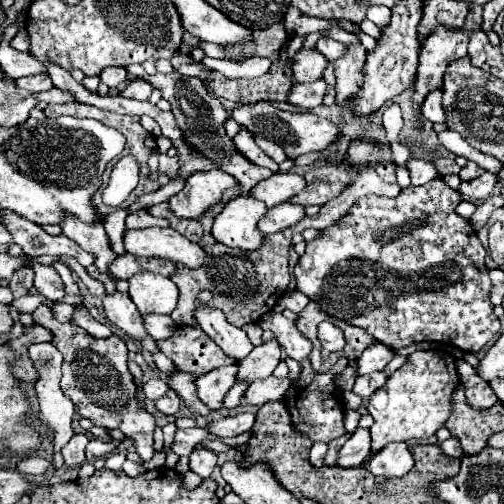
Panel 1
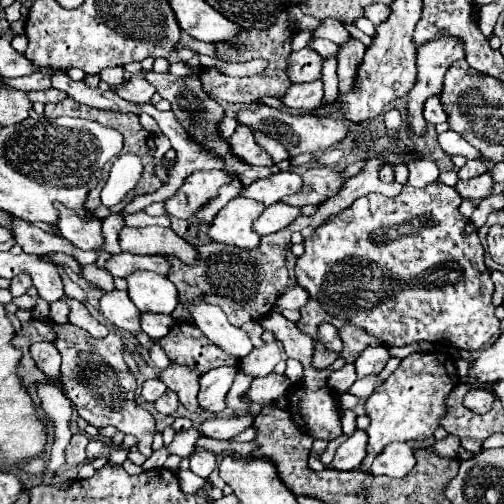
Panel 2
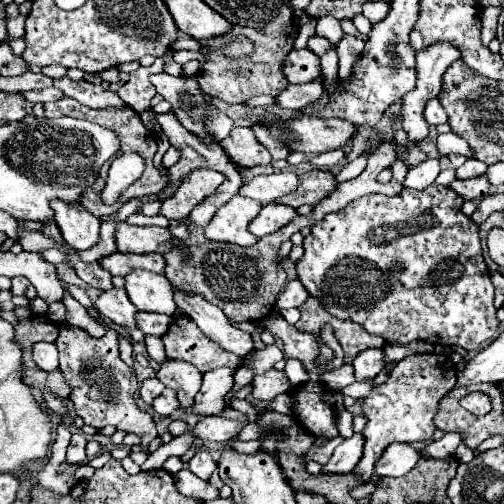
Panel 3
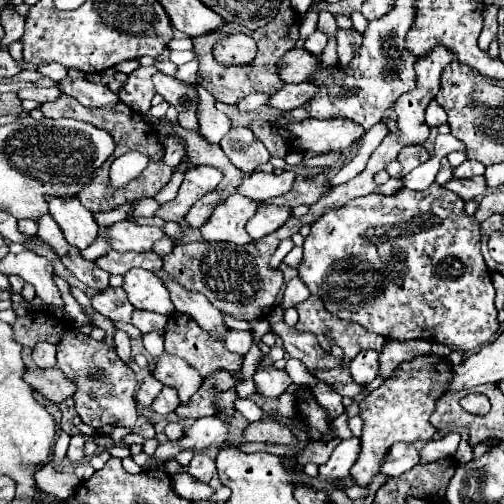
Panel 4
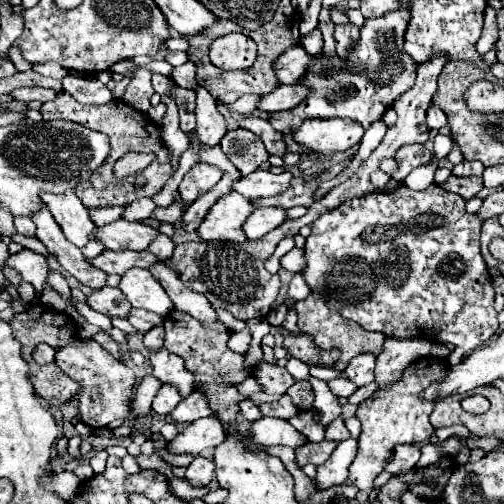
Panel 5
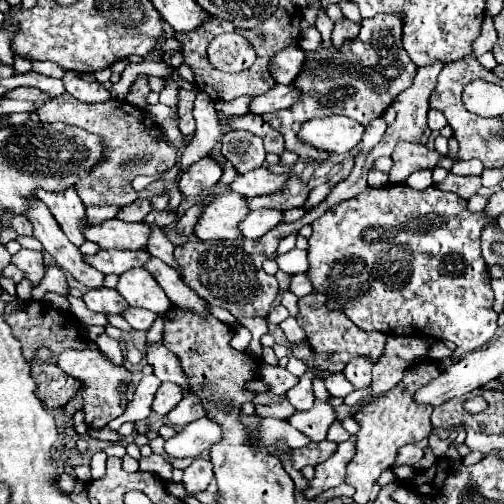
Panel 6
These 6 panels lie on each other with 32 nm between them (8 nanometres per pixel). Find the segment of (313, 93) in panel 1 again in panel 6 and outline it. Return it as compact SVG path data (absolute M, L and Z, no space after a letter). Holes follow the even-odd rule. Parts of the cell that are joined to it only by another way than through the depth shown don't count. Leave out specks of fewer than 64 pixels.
M276 84L276 88L272 88L272 92L260 94L252 100L250 112L252 114L266 114L266 112L276 112L276 110L286 110L292 104L296 104L300 96L302 96L302 92L296 86Z

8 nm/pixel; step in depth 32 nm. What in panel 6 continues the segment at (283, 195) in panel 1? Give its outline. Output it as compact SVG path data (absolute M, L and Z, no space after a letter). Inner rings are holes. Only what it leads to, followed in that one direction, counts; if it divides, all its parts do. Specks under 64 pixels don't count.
M256 168L248 174L240 174L230 188L234 192L240 192L246 198L254 198L254 196L270 196L276 192L282 192L282 188L286 186L290 174L272 174L266 168Z

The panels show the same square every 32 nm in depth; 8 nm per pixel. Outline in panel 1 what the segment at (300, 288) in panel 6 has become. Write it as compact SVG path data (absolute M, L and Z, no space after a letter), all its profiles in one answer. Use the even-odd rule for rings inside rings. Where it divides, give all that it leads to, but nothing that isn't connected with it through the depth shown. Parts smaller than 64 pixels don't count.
M294 290L290 298L284 298L284 296L282 296L282 302L284 302L284 308L290 308L294 314L300 314L310 300L308 300L300 290Z

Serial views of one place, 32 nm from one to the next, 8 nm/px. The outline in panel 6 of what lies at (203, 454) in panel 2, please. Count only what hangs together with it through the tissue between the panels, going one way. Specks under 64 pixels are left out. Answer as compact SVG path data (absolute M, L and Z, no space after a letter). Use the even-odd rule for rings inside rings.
M196 458L186 470L182 482L186 484L186 490L190 492L202 492L208 488L208 484L214 478L214 468L212 462L206 458Z

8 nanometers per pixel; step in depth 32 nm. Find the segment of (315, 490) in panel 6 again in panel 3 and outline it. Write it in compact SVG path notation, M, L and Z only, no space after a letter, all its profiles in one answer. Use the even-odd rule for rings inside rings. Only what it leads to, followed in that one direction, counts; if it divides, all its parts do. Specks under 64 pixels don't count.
M354 434L352 438L346 438L334 450L330 462L326 466L322 466L322 470L324 472L332 472L332 474L352 472L356 468L356 464L360 462L362 454L364 454L364 436L362 434Z

